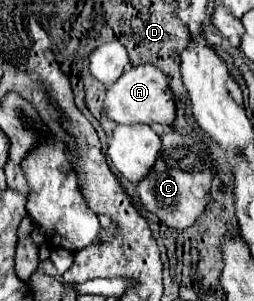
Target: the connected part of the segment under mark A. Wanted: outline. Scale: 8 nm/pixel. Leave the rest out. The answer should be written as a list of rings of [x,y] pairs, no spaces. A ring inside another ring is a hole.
[[[153,65],[127,67],[123,75],[107,89],[105,115],[115,123],[145,123],[145,125],[171,125],[175,119],[175,101],[167,85],[167,77]]]

